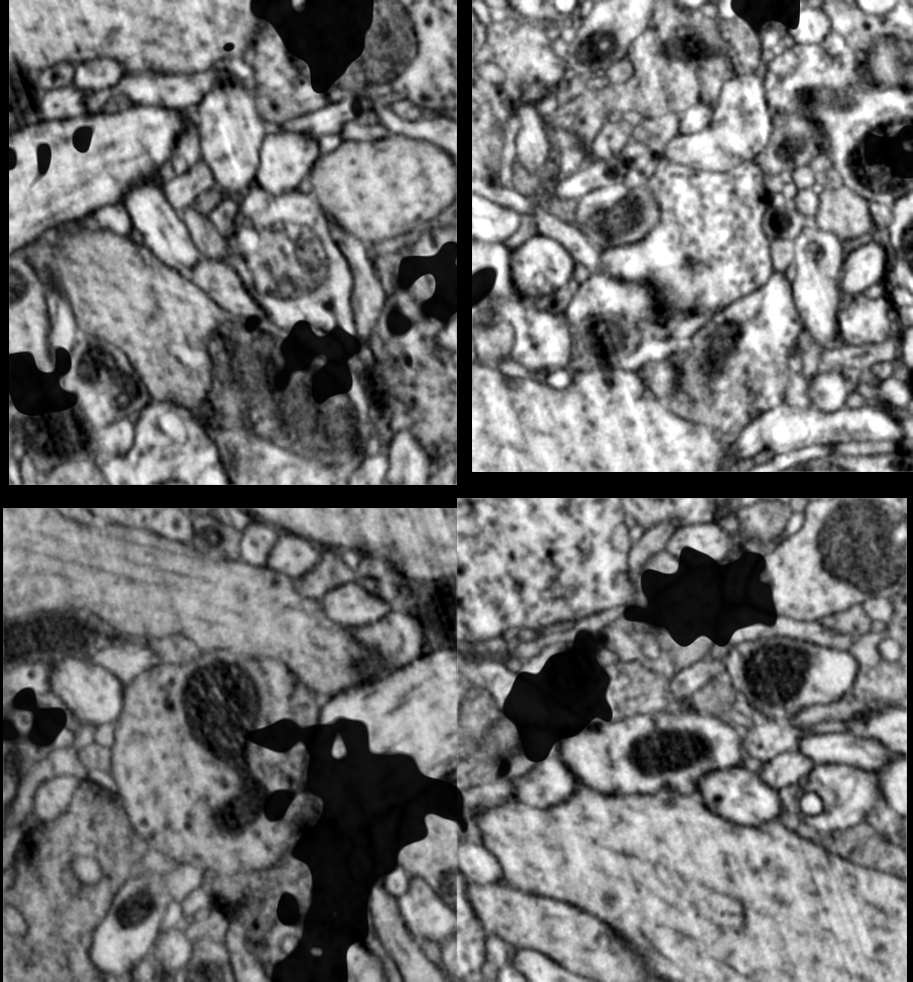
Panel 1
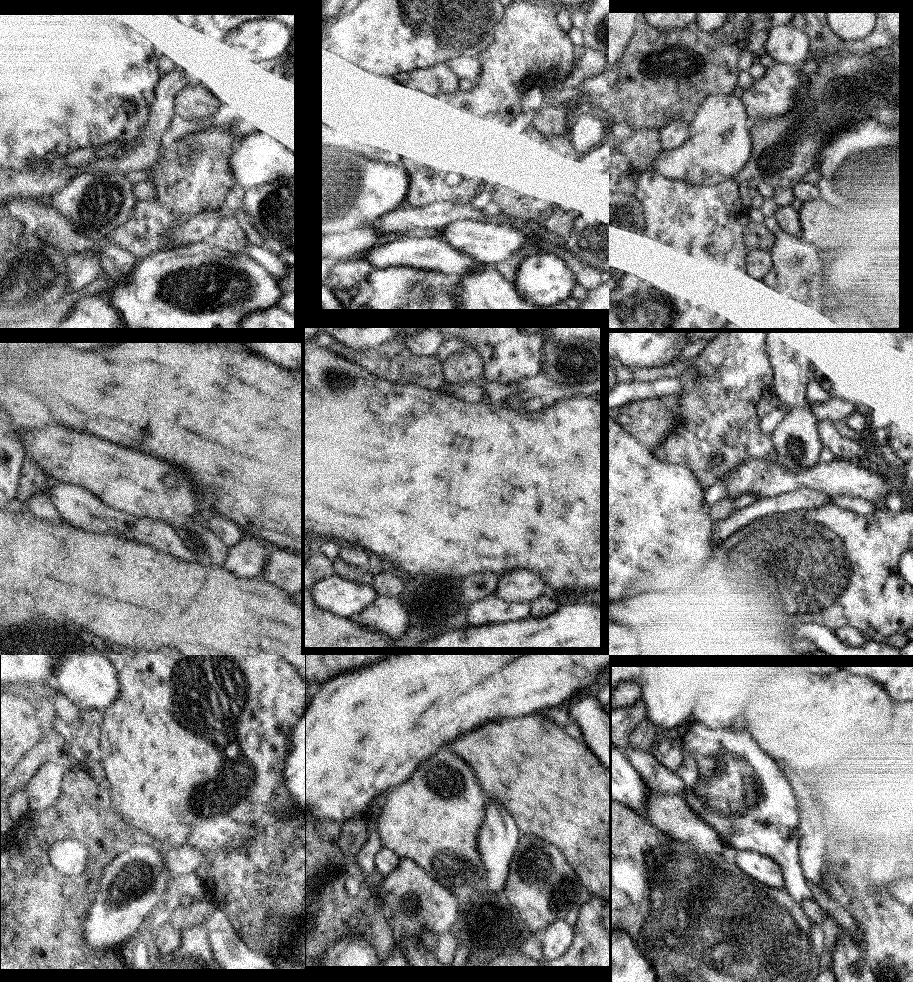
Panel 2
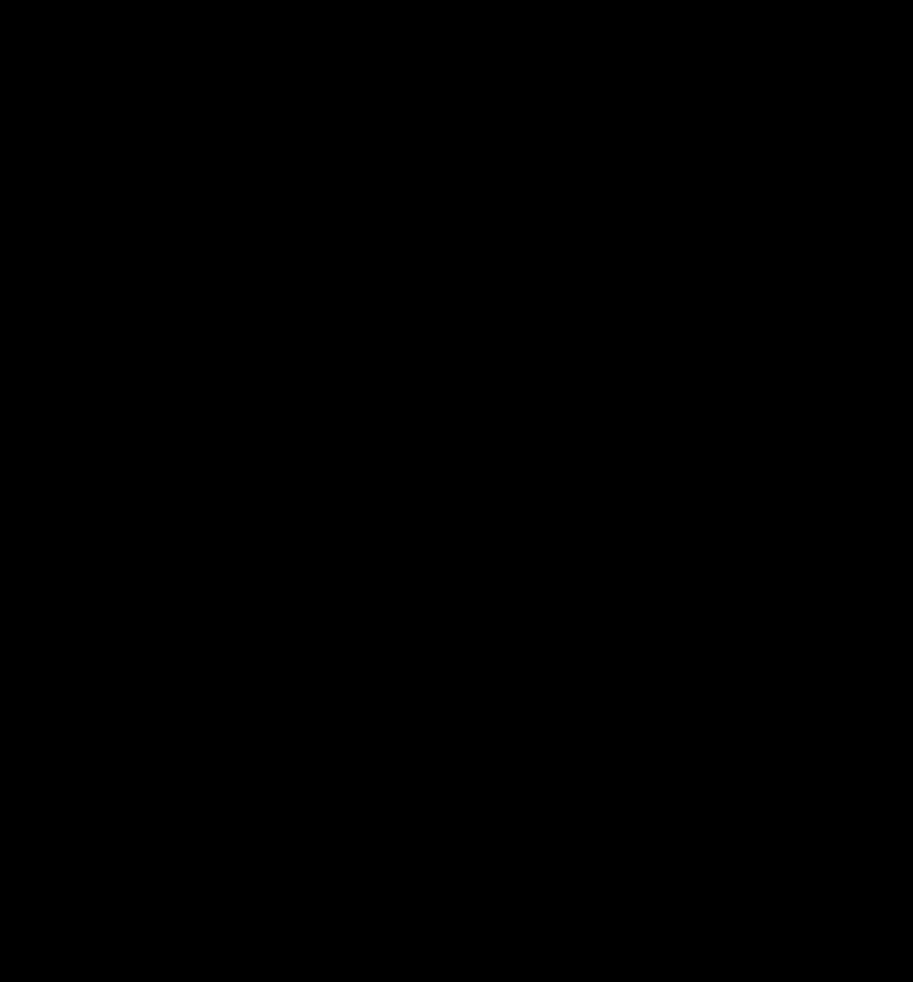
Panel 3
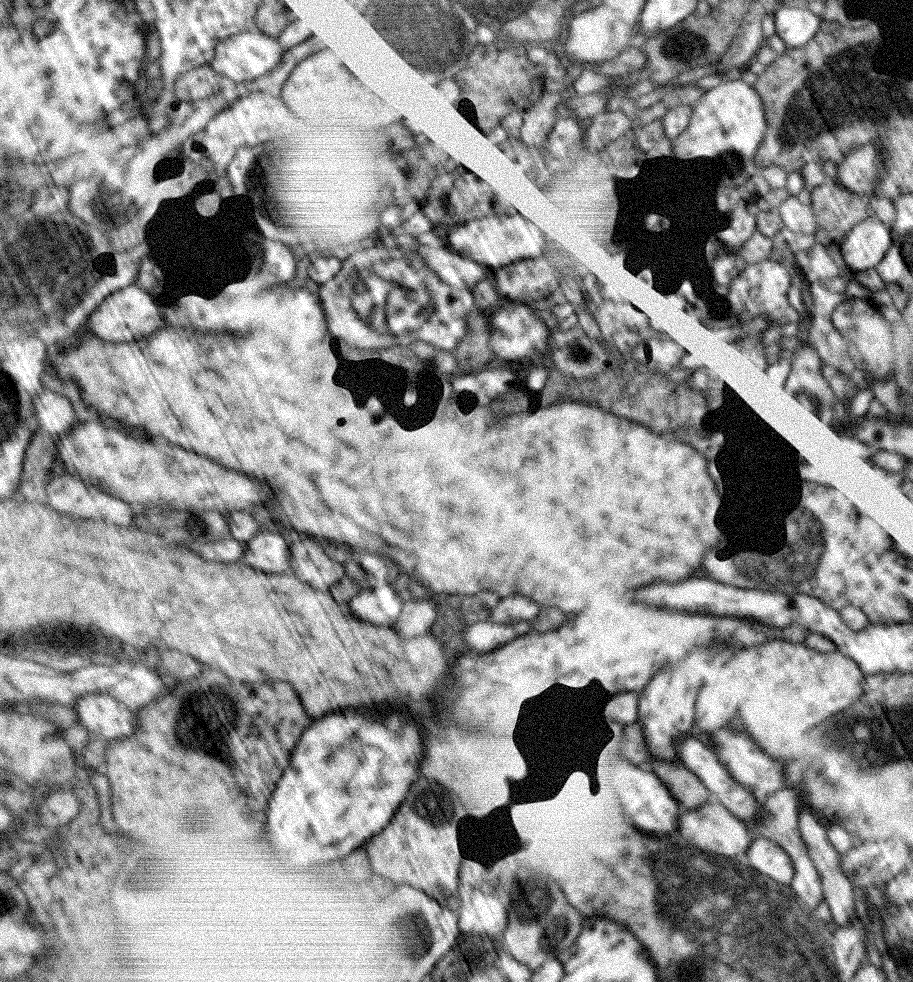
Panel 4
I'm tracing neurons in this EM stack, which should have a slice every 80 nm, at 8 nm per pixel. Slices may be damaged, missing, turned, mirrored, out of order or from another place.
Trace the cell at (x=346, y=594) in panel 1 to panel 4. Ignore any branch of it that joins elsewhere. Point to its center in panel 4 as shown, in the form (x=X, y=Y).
(x=384, y=607)

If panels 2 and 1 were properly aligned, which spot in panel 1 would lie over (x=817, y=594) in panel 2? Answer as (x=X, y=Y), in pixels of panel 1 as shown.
(x=381, y=68)

